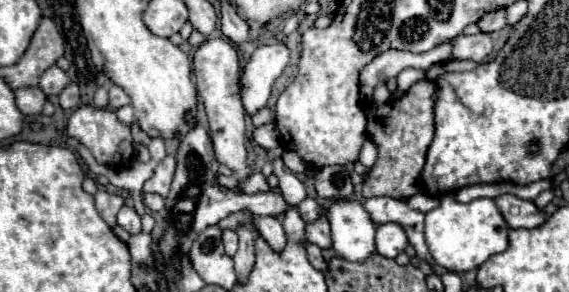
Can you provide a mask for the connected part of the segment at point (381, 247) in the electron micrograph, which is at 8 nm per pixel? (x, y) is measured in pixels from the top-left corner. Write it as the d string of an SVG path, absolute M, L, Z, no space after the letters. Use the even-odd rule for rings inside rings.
M382 224L376 228L376 252L386 258L396 258L408 246L406 232L398 224Z

